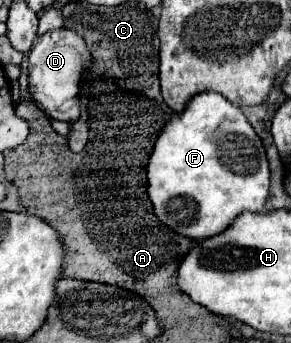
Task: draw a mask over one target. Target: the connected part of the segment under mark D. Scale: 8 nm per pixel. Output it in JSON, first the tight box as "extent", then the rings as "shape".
{"extent":[28,29,90,121],"shape":[[[56,29],[50,33],[44,33],[36,39],[32,51],[30,51],[30,63],[28,63],[28,91],[32,99],[44,109],[50,117],[60,121],[74,121],[80,117],[80,105],[78,105],[78,83],[82,79],[84,65],[90,61],[90,51],[82,37],[68,29]]]}

